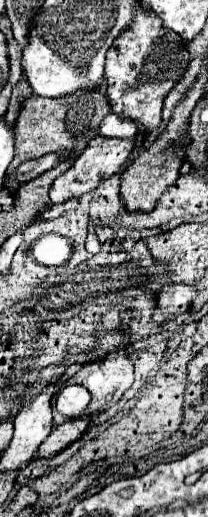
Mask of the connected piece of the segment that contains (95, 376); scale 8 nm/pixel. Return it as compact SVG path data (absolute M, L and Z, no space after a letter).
M117 350L101 360L85 364L77 372L77 384L93 390L93 404L87 414L105 412L115 406L133 384L133 364L125 350Z

